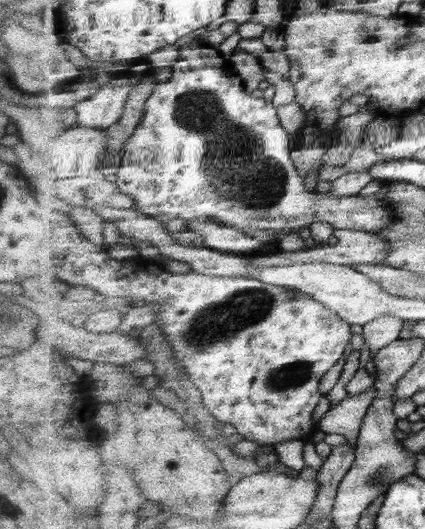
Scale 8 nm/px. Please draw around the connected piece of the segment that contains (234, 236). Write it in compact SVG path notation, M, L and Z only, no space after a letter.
M196 217L187 221L187 230L200 234L207 241L207 246L224 253L246 254L258 250L264 242L252 235L239 231L235 227L222 225L220 222Z

